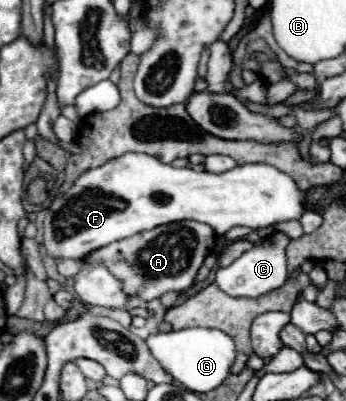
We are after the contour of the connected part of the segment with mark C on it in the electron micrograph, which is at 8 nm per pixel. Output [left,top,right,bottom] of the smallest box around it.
[215,232,289,298]

